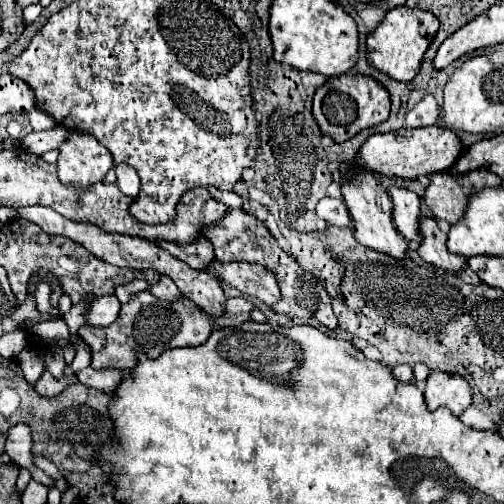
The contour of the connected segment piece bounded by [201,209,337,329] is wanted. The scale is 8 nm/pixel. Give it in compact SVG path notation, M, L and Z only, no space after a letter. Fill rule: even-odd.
M229 209L225 219L213 225L205 225L201 233L213 243L215 259L259 263L277 275L281 299L271 307L275 313L281 313L287 317L315 317L321 325L329 329L337 327L337 317L333 315L333 309L331 309L331 297L327 295L323 283L315 279L313 273L307 273L305 269L301 269L301 265L281 249L279 241L271 235L271 231L259 219L245 213L243 209Z

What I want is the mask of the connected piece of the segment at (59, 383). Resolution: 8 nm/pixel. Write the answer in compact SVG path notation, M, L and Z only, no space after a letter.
M45 371L43 375L41 375L41 379L35 383L35 391L39 393L39 395L43 395L43 397L57 397L65 387L69 387L71 383L75 383L77 379L75 379L75 375L71 375L71 373L67 373L63 379L53 379L51 377L51 373L49 371Z

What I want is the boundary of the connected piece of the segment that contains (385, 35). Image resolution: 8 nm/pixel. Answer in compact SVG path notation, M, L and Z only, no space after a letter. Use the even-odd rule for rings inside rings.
M395 7L387 11L377 29L367 35L367 63L395 81L411 81L417 75L421 57L427 51L437 29L439 21L433 13L409 7Z

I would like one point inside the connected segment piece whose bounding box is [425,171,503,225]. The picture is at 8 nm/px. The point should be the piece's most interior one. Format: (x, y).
(447, 197)

